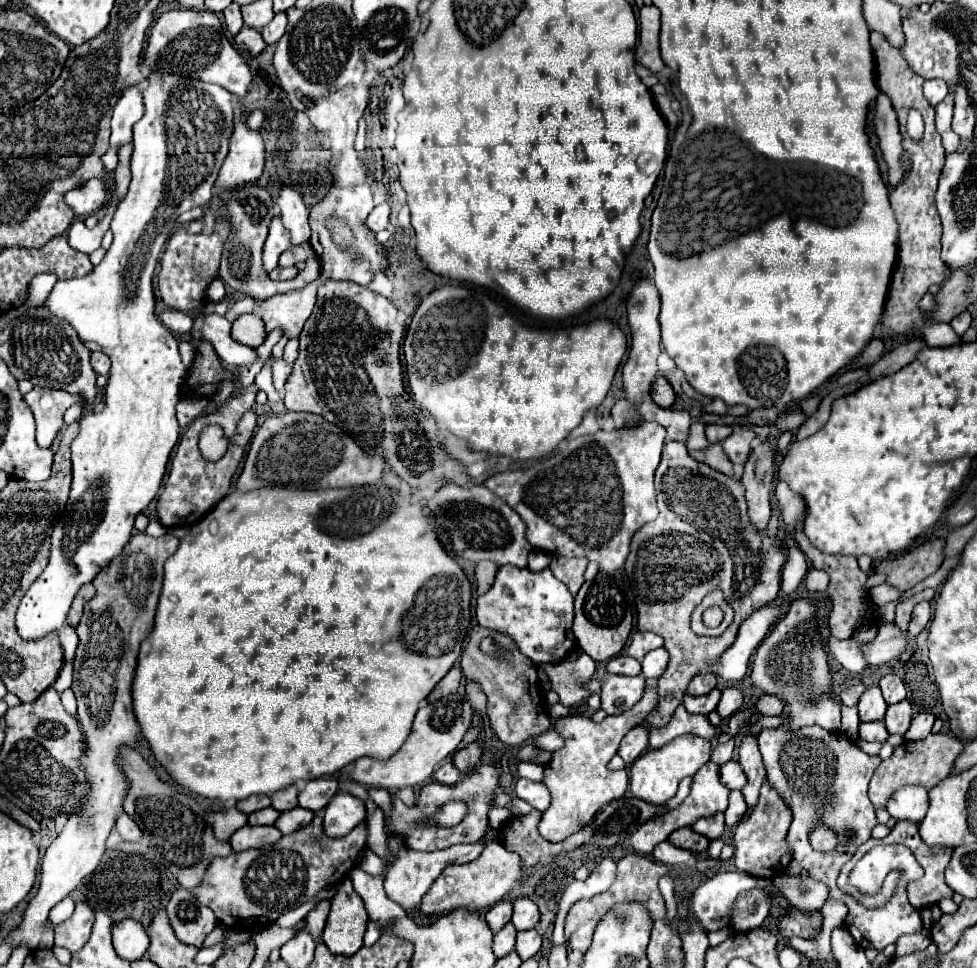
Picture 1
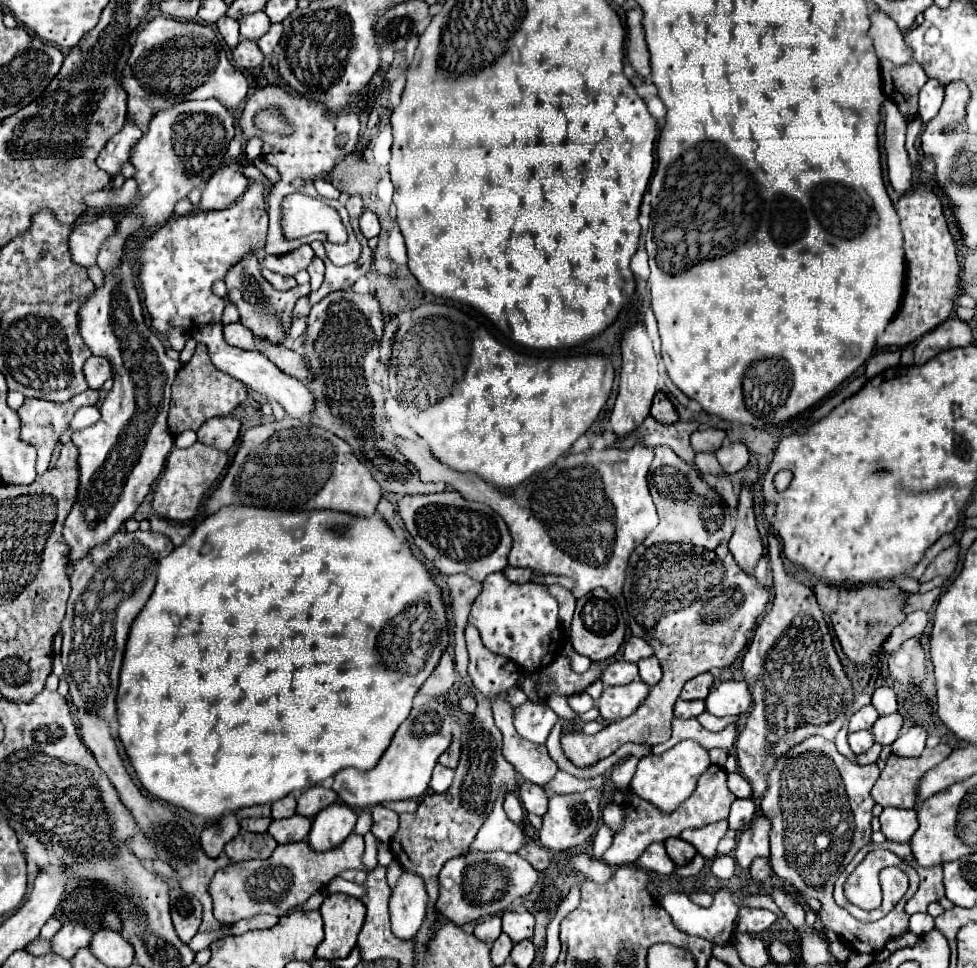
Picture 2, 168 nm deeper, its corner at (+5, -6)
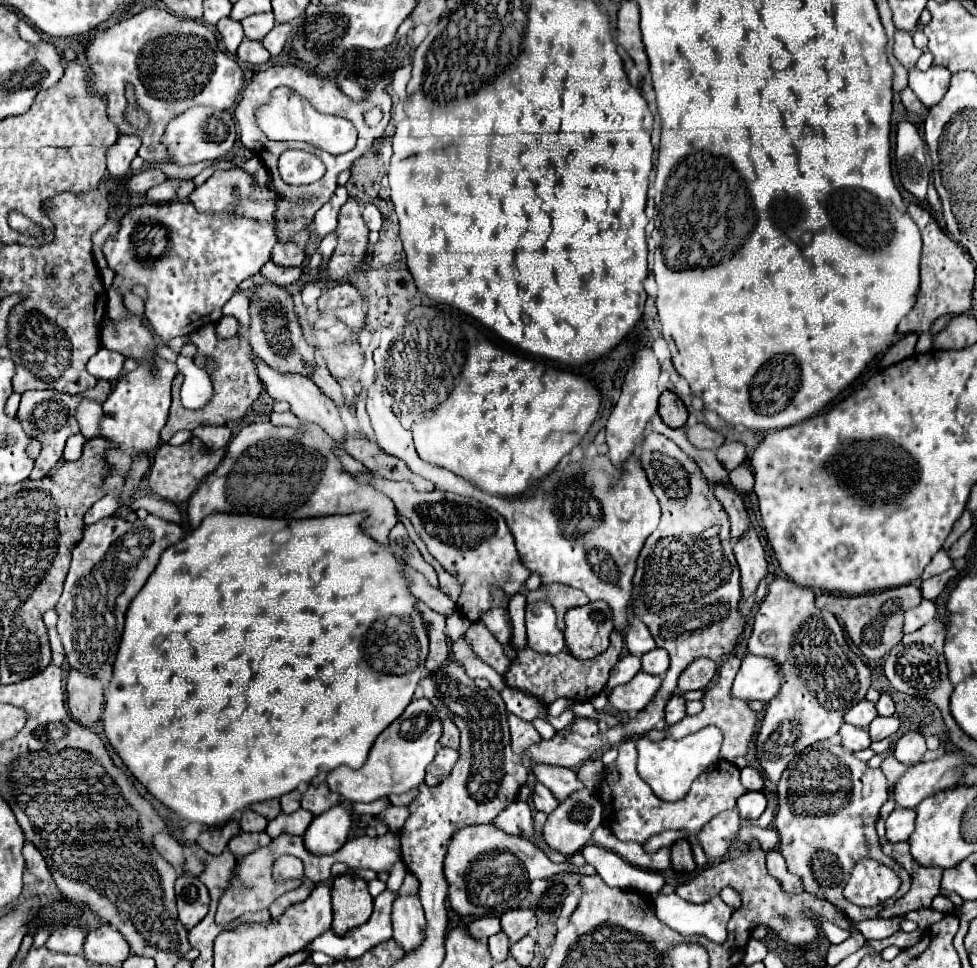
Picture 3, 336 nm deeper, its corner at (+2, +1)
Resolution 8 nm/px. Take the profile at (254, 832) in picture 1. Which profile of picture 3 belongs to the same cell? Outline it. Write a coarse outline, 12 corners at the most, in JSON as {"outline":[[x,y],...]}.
{"outline":[[241,832],[231,838],[229,850],[247,856],[269,846],[267,832]]}

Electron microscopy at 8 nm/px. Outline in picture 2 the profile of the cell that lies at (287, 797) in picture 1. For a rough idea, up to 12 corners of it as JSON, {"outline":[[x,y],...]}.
{"outline":[[294,795],[272,805],[272,819],[286,819],[296,813]]}

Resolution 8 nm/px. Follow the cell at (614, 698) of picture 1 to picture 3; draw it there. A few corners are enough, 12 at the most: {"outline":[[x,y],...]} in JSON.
{"outline":[[639,672],[611,690],[617,712],[639,712],[653,700],[661,676]]}

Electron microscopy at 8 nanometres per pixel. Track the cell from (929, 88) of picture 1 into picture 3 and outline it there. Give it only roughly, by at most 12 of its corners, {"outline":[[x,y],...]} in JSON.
{"outline":[[941,66],[909,70],[909,88],[923,106],[945,96],[951,72]]}

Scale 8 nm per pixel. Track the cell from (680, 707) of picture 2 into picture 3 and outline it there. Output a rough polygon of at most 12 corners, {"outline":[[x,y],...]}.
{"outline":[[673,696],[665,708],[667,724],[685,716],[685,698]]}

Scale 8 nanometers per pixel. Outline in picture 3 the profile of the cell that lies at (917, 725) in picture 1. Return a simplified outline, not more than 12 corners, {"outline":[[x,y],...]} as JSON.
{"outline":[[907,732],[895,744],[895,758],[905,764],[921,762],[925,738]]}

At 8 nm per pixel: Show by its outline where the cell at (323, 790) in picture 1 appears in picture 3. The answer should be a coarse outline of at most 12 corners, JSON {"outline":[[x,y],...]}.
{"outline":[[327,784],[309,786],[301,808],[321,814],[339,804]]}

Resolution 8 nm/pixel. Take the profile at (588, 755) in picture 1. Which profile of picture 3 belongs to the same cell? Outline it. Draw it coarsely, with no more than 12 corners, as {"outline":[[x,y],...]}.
{"outline":[[577,790],[547,816],[545,842],[575,854],[603,822],[595,792]]}

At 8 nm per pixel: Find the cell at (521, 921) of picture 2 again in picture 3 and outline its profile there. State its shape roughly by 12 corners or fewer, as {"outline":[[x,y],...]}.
{"outline":[[531,908],[507,910],[503,932],[511,942],[521,940],[537,924]]}

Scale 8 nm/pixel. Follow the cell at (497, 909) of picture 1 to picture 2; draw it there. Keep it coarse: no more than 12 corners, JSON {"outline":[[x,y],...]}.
{"outline":[[498,915],[478,923],[474,935],[486,945],[498,939],[500,917]]}

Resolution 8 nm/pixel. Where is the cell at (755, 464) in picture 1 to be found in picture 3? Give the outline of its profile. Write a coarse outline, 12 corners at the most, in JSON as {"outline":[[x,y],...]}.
{"outline":[[753,526],[733,542],[741,606],[765,578],[765,550]]}

